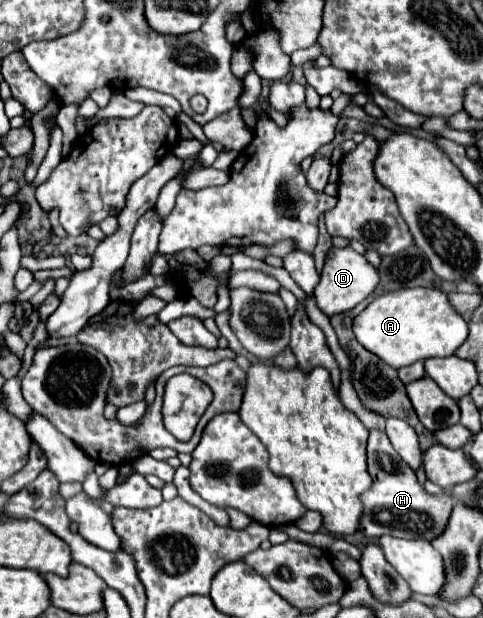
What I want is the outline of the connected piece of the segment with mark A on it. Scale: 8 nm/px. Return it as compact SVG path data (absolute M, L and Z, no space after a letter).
M401 288L377 296L353 318L357 342L395 370L431 356L451 356L467 338L467 322L449 306L447 294L437 288Z

